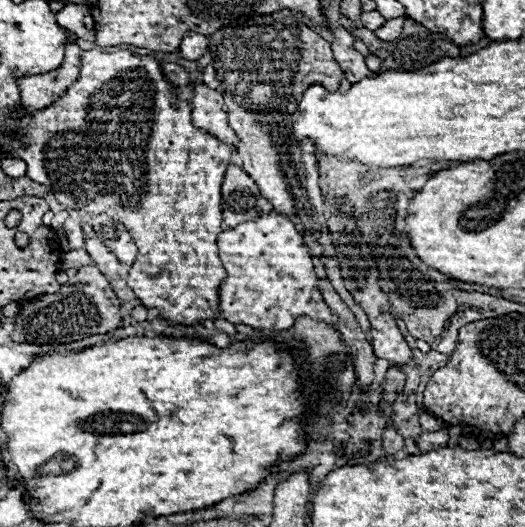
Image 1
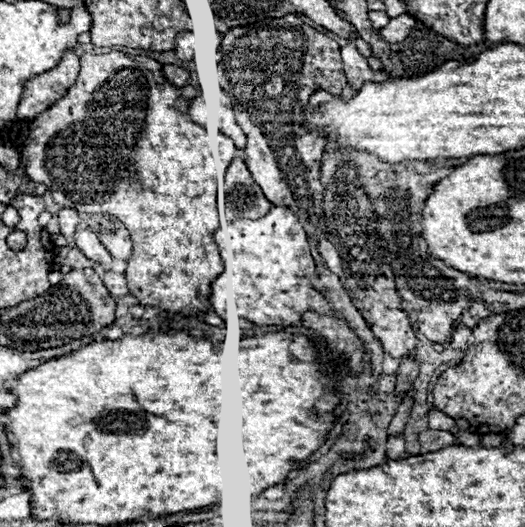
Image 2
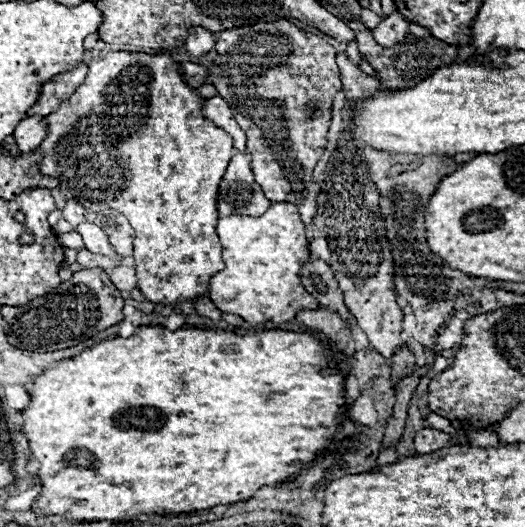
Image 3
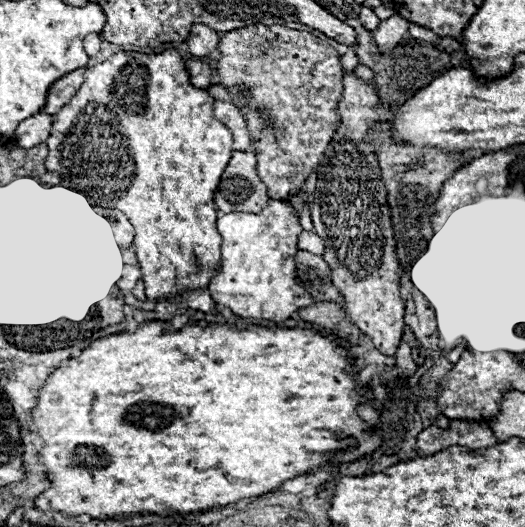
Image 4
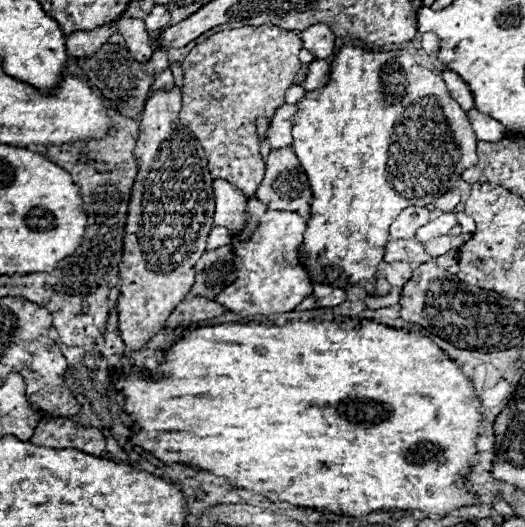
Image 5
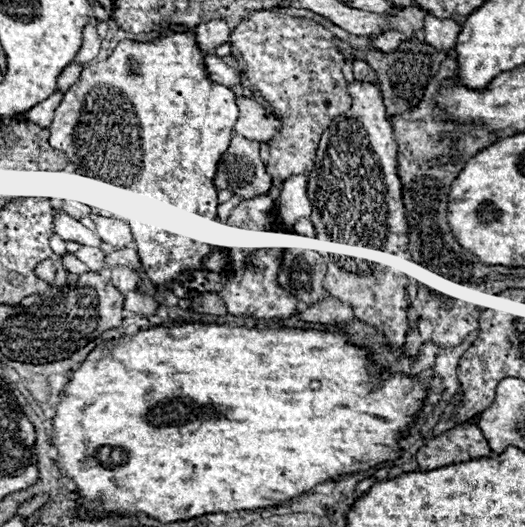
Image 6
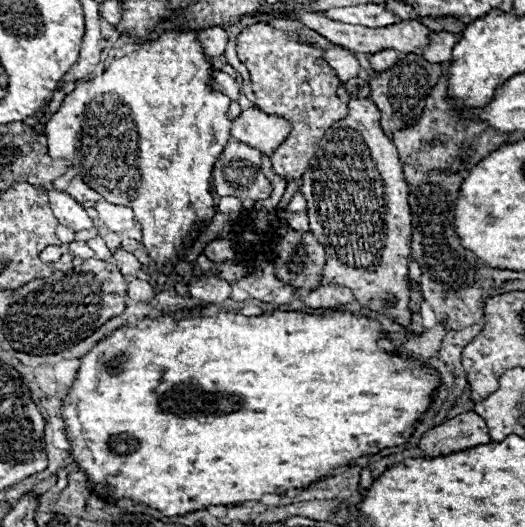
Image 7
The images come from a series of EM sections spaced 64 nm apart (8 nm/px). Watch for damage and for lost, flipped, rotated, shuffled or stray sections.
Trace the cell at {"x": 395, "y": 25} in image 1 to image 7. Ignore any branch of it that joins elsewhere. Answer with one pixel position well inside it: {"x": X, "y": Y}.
{"x": 382, "y": 62}

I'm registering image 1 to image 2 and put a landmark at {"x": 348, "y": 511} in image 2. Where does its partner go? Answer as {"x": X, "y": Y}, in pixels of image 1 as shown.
{"x": 341, "y": 512}

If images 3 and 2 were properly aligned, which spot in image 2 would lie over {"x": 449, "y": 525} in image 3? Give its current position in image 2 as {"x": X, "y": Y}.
{"x": 453, "y": 524}

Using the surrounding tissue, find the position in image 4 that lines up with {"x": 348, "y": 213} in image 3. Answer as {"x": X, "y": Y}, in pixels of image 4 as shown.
{"x": 348, "y": 213}

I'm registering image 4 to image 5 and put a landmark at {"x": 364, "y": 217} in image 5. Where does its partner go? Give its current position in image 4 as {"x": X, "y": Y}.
{"x": 160, "y": 217}

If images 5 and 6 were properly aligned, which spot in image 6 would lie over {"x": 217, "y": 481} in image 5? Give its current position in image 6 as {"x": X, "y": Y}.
{"x": 304, "y": 493}

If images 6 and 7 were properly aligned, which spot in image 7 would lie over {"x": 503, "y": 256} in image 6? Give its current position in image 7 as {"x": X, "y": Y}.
{"x": 502, "y": 261}

